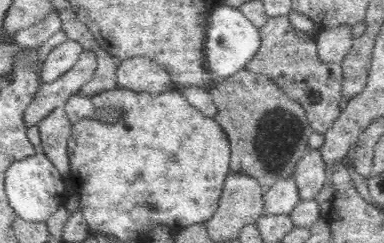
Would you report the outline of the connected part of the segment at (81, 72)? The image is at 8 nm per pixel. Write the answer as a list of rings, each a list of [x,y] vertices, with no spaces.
[[[83,50],[72,69],[52,83],[43,83],[24,112],[26,127],[37,126],[54,109],[63,107],[72,95],[80,92],[80,89],[94,77],[97,67],[96,52]]]

